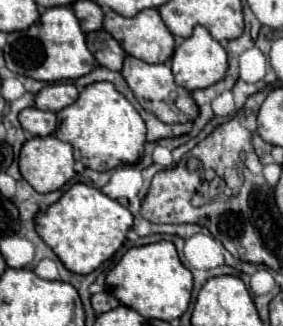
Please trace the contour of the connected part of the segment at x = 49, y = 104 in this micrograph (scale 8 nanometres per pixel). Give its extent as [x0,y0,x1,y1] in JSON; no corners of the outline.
[36,84,78,112]

